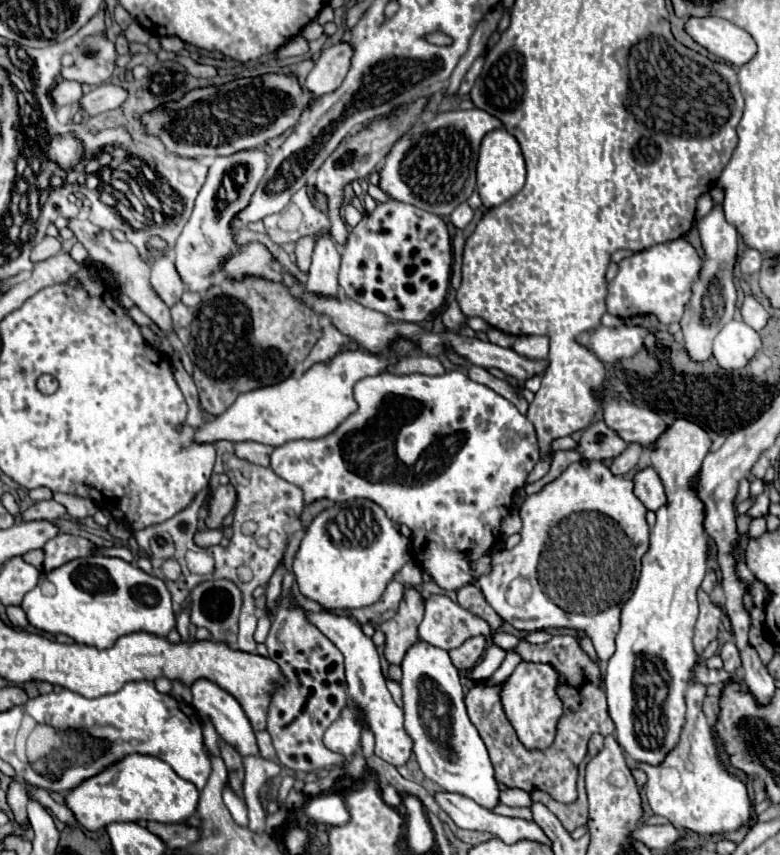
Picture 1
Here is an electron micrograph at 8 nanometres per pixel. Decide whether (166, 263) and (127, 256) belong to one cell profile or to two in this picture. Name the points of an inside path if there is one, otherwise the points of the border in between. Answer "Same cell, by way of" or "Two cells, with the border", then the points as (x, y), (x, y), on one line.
Two cells, with the border (150, 263), (151, 288), (159, 295), (159, 298), (161, 298), (161, 300), (170, 309)

